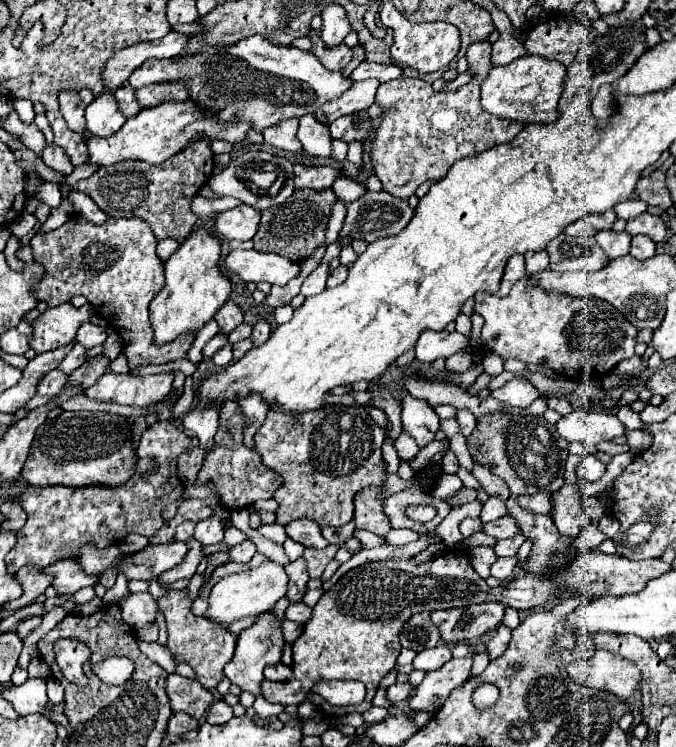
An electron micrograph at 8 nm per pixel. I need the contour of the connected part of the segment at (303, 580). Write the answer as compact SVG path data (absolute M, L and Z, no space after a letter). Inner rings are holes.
M305 559L291 561L289 565L285 565L285 571L287 571L287 575L289 575L289 591L287 591L289 603L299 603L299 601L303 601L303 595L305 595L305 591L307 591L307 581L309 581Z

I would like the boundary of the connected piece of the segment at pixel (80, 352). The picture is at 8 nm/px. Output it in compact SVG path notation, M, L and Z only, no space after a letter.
M75 343L73 349L71 349L71 351L65 355L65 359L61 361L59 369L61 369L65 375L69 375L69 373L73 373L77 367L81 367L85 361L87 361L87 349L81 347L79 343Z

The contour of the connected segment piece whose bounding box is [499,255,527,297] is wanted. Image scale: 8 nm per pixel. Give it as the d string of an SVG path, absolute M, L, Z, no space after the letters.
M513 255L505 267L505 273L503 273L503 281L501 281L501 289L499 289L499 295L505 297L509 295L511 287L515 285L517 279L521 279L525 275L525 261L523 261L523 255Z

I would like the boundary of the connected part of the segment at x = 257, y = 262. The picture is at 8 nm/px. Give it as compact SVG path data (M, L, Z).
M231 251L225 259L225 267L239 275L245 283L267 281L271 285L287 285L293 277L301 273L301 267L295 261L289 261L281 255L251 251Z

